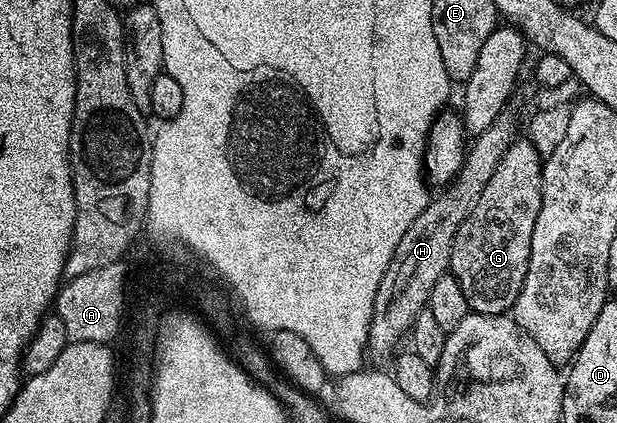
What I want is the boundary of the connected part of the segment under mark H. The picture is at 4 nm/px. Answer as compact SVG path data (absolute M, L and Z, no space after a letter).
M502 110L500 116L496 116L496 120L492 120L492 124L488 124L488 128L484 128L484 132L480 132L469 143L462 167L453 180L438 193L440 195L431 197L424 212L412 220L400 244L396 244L396 252L384 272L384 280L380 280L376 304L372 304L372 320L366 341L366 358L371 367L385 367L385 362L387 365L395 357L399 349L398 341L411 333L411 327L427 305L436 280L449 271L452 240L460 224L464 224L468 212L472 212L476 200L480 200L480 192L484 192L484 187L492 172L496 172L496 164L500 164L504 152L508 152L510 145L519 137L518 118L512 110Z

